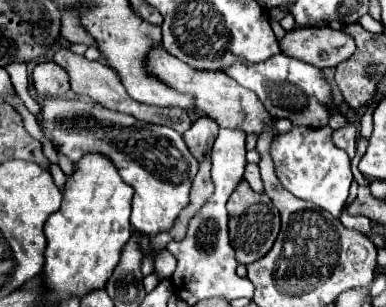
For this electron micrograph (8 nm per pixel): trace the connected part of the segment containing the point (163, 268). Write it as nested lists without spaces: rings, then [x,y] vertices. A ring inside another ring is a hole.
[[[166,248],[158,250],[158,254],[154,254],[154,272],[156,272],[158,280],[170,278],[174,268],[176,268],[176,260],[174,260],[174,256]]]

